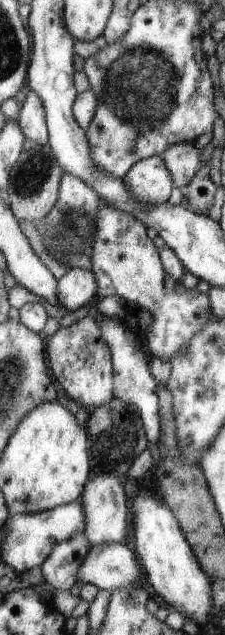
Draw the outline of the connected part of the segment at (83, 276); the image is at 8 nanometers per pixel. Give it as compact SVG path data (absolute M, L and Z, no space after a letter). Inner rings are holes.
M84 268L68 269L58 282L58 298L60 303L69 311L82 308L96 298L98 282L92 270Z

